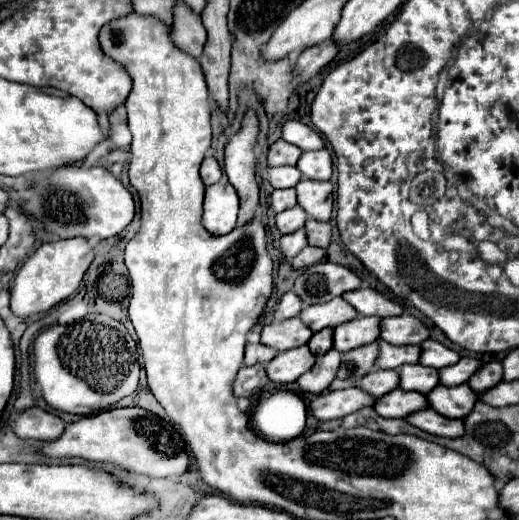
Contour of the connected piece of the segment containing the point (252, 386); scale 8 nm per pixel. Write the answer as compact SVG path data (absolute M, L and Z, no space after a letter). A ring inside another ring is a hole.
M242 366L234 384L232 384L232 390L234 390L234 396L256 396L260 394L260 390L266 386L268 382L268 376L266 376L266 370L264 366Z

